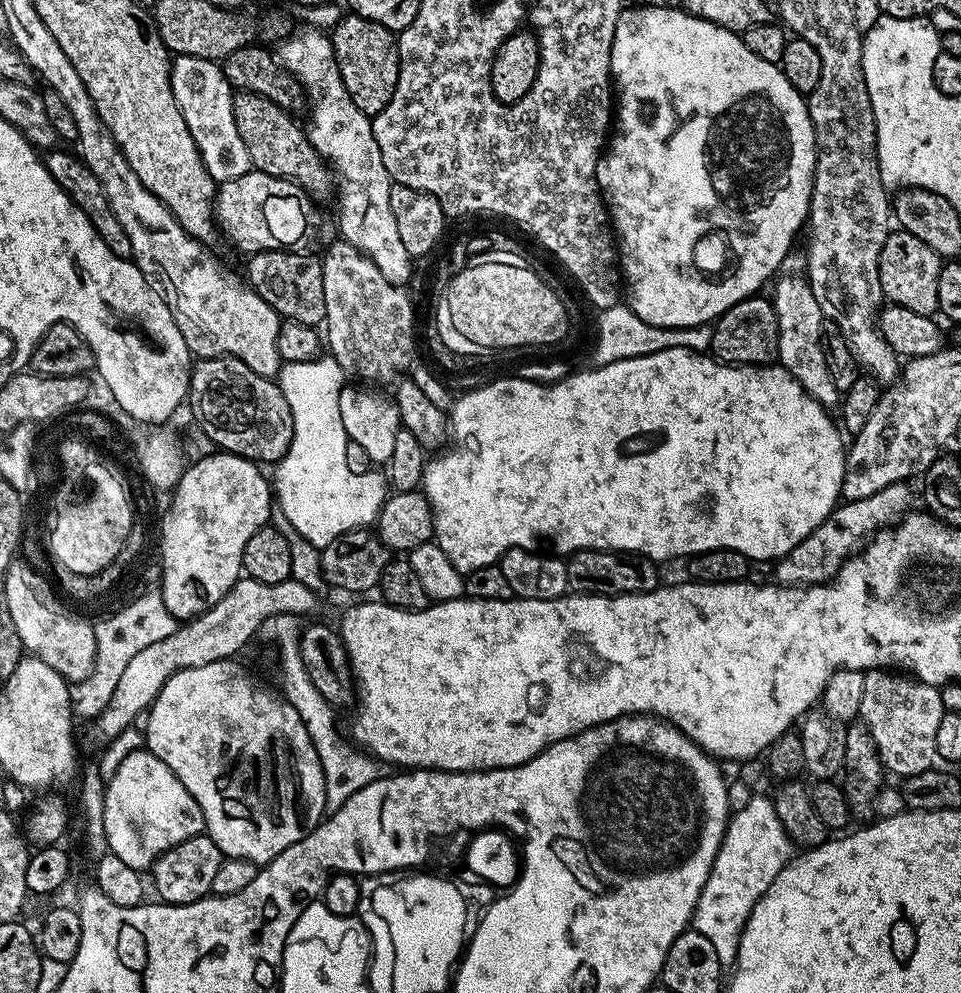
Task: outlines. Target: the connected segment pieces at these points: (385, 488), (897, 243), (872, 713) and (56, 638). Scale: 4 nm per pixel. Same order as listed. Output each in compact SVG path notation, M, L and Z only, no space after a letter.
M324 354L310 362L284 364L278 373L278 383L294 418L293 449L282 467L283 507L296 535L320 546L356 528L375 525L390 488L383 479L372 480L371 471L354 474L346 466L349 438L338 410L338 394L346 383L344 368L331 355Z
M903 230L889 231L880 255L880 281L885 301L906 306L906 310L914 310L914 314L932 316L938 309L938 274L941 257L936 255L922 238L914 238L914 234Z
M892 670L864 672L859 719L872 735L880 763L897 778L917 776L937 763L934 741L944 712L937 685Z
M13 559L2 578L2 594L18 630L18 638L25 653L37 656L46 666L54 666L65 680L77 682L92 675L95 666L95 630L80 616L75 616L69 605L58 595L46 578L39 576L23 559Z

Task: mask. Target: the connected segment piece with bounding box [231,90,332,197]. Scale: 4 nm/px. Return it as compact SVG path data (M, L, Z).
M236 90L232 94L231 110L234 113L234 124L246 145L255 171L280 179L293 179L313 197L324 196L329 192L332 174L327 163L317 154L307 131L298 126L287 109L262 94Z

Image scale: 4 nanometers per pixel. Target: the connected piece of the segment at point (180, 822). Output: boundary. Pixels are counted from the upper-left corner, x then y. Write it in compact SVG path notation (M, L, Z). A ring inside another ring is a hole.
M147 750L130 754L130 758L118 766L114 778L107 780L105 790L105 842L109 853L117 855L126 865L137 870L151 869L152 863L166 850L178 846L178 842L186 842L186 838L194 838L205 831L204 815L194 802L194 794L174 778L174 770L166 766Z

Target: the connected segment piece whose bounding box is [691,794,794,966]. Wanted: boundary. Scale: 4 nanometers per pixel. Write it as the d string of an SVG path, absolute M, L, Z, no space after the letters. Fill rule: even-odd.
M753 794L742 810L731 813L722 846L718 848L706 886L692 911L691 922L694 931L714 945L720 964L735 965L736 951L754 906L793 856L792 839L786 834L776 807L767 795Z

